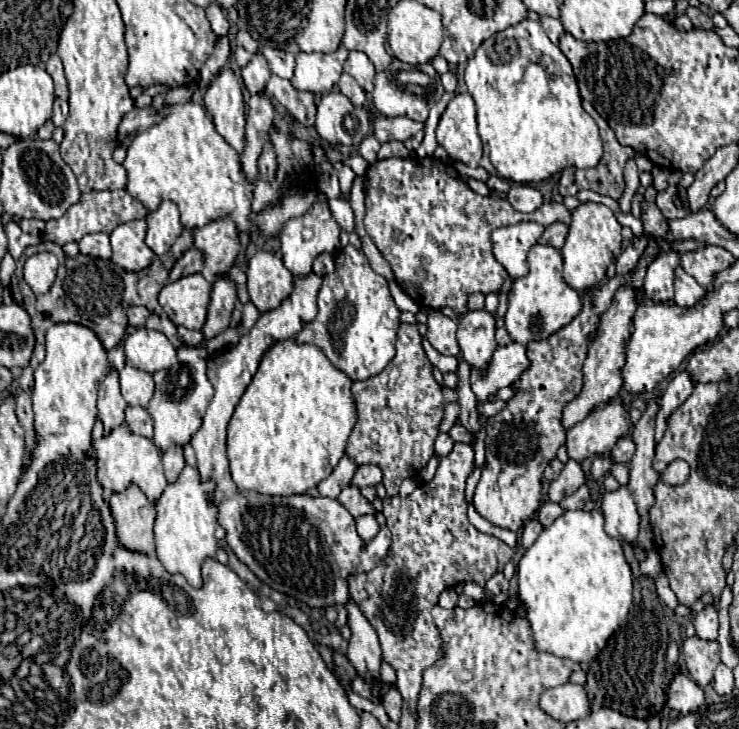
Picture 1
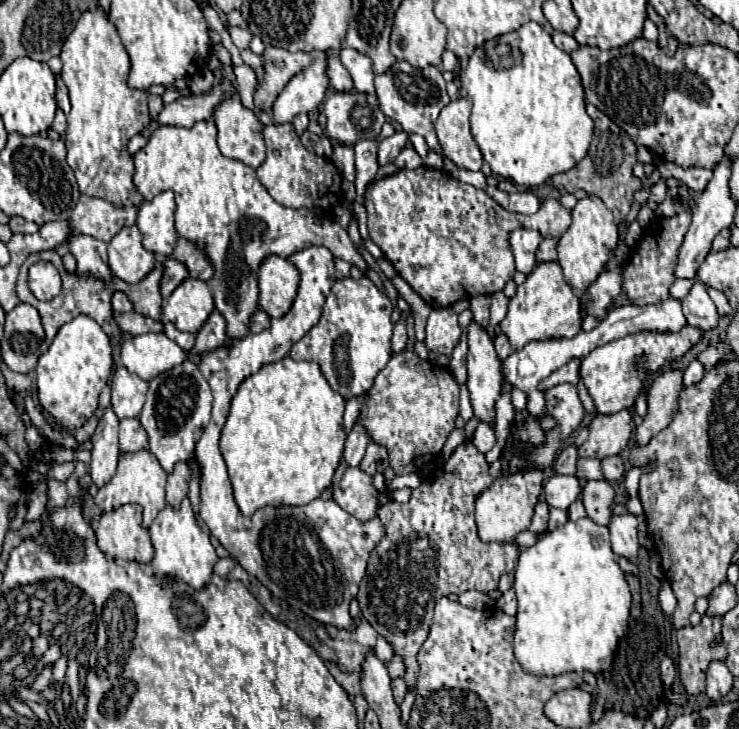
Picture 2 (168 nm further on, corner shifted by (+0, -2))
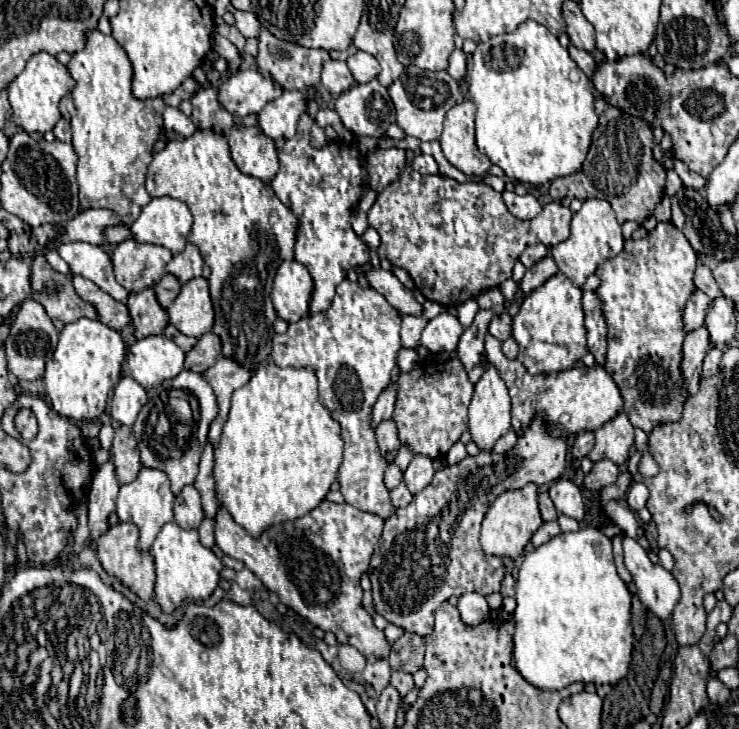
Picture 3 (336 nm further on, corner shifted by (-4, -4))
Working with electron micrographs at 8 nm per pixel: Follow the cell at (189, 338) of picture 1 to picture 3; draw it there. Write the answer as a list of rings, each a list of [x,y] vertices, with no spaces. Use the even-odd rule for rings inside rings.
[[[174,330],[174,334],[170,336],[184,352],[190,352],[192,348],[194,348],[194,344],[196,344],[196,338],[190,338],[190,336],[184,336],[182,332],[178,332],[178,330]]]

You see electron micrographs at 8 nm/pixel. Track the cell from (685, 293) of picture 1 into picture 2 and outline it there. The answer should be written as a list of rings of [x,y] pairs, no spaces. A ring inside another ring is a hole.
[[[694,280],[688,296],[682,300],[682,312],[686,314],[688,324],[700,330],[712,330],[720,320],[708,290],[700,280]]]

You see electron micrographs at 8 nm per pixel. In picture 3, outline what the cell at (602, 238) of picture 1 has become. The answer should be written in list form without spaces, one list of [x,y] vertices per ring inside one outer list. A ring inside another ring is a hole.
[[[590,198],[582,204],[582,208],[574,214],[572,226],[570,226],[570,238],[552,246],[550,256],[554,258],[558,270],[572,280],[574,286],[582,286],[590,274],[596,272],[596,268],[608,260],[614,258],[622,252],[624,248],[624,238],[622,238],[622,228],[616,222],[616,214],[612,206],[606,200],[596,200]]]

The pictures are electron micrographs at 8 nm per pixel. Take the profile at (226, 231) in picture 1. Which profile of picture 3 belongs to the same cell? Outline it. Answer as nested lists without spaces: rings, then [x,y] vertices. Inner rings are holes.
[[[190,242],[186,244],[184,252],[176,254],[176,256],[170,260],[170,264],[166,266],[166,272],[168,272],[168,274],[174,274],[180,282],[188,282],[190,278],[196,278],[196,276],[208,278],[208,274],[210,274],[210,270],[208,270],[208,266],[204,264],[198,248],[196,248],[194,244],[190,244]]]

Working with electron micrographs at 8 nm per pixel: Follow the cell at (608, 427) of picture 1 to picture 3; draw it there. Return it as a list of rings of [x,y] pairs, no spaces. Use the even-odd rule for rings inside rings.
[[[620,412],[616,418],[606,422],[594,434],[596,434],[596,444],[594,444],[592,452],[588,454],[588,458],[592,462],[608,458],[614,464],[622,466],[634,444],[634,426],[630,424],[628,416],[624,412]]]

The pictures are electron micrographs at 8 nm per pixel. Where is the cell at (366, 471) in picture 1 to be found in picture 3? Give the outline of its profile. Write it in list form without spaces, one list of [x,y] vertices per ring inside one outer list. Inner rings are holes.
[[[382,420],[382,424],[378,424],[376,428],[376,438],[378,438],[378,448],[382,452],[382,456],[392,462],[398,448],[400,448],[400,440],[398,440],[398,428],[394,424],[394,420]]]

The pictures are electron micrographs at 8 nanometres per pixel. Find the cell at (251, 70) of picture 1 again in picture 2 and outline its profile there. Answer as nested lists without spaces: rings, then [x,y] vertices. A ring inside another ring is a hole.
[[[242,64],[242,66],[234,66],[234,74],[236,74],[236,84],[238,84],[238,94],[240,94],[240,100],[246,108],[252,108],[254,102],[252,102],[252,96],[254,96],[254,90],[258,86],[258,76],[256,72]]]

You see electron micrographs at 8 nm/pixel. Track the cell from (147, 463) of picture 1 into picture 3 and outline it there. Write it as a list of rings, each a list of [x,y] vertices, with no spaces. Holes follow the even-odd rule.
[[[142,468],[138,478],[132,484],[120,486],[120,494],[118,494],[118,500],[116,500],[118,518],[122,522],[132,522],[132,524],[138,526],[138,530],[140,530],[138,550],[142,550],[142,552],[150,550],[160,528],[174,518],[172,508],[174,508],[174,494],[170,490],[170,480],[166,480],[164,472],[158,472],[154,468]]]

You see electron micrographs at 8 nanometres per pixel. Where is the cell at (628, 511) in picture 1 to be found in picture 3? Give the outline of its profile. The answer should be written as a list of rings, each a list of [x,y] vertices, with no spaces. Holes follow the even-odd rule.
[[[624,536],[624,562],[632,574],[642,604],[654,616],[666,620],[680,600],[680,588],[672,572],[654,564],[646,550],[630,536]]]

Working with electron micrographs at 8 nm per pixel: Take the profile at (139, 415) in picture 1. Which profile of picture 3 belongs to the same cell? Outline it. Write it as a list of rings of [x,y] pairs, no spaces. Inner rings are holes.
[[[118,426],[112,452],[114,452],[114,466],[116,466],[116,476],[118,476],[120,486],[130,484],[130,480],[136,480],[142,464],[140,464],[136,438],[130,426]]]

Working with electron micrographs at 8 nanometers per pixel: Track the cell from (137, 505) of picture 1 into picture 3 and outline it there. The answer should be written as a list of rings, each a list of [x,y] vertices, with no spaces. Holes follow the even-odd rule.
[[[120,522],[116,526],[110,526],[110,530],[100,536],[98,540],[98,548],[96,548],[96,556],[102,564],[102,568],[118,578],[126,588],[130,588],[138,598],[142,600],[152,600],[154,596],[154,558],[150,552],[140,552],[136,548],[136,542],[138,542],[138,528],[134,524],[126,524],[126,522]]]

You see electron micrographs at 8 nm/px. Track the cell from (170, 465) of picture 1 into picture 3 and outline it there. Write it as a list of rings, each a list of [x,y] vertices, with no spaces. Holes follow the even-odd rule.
[[[186,486],[178,496],[174,504],[174,522],[180,528],[200,528],[200,522],[204,520],[204,510],[200,502],[200,492],[194,486]]]

